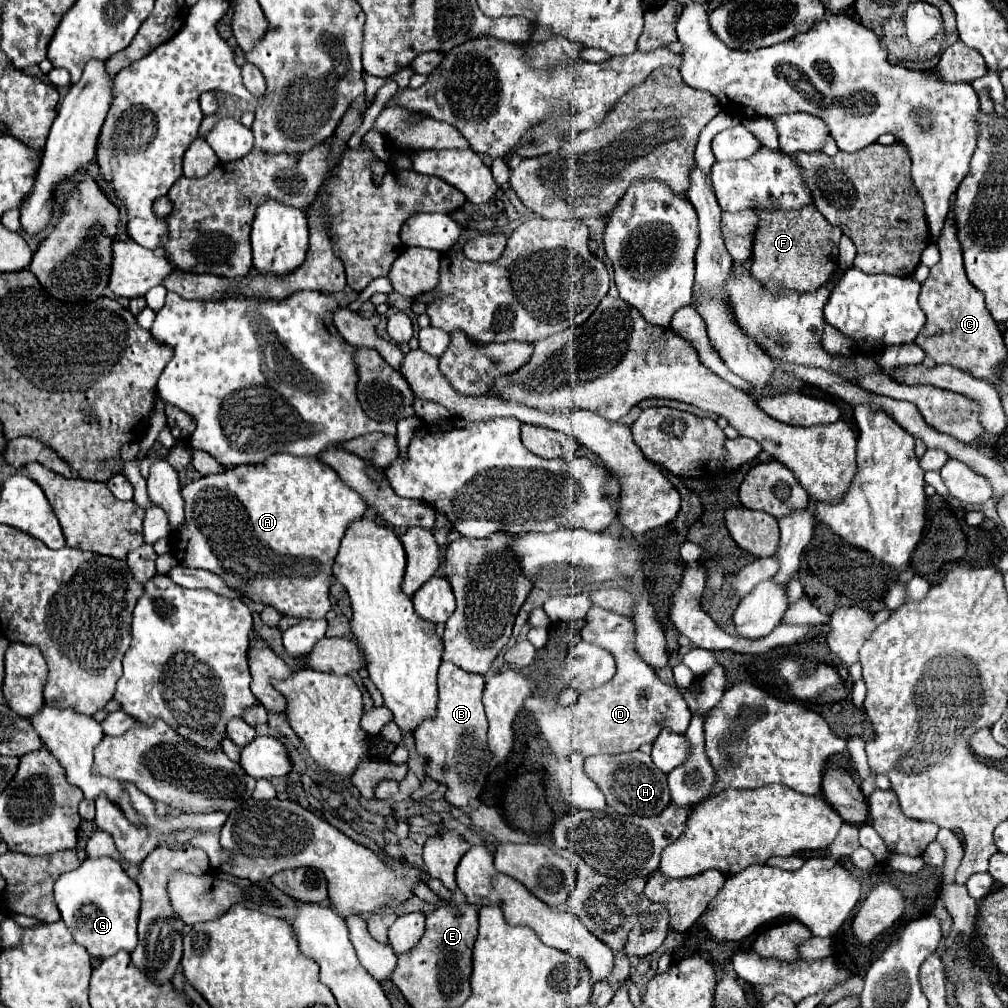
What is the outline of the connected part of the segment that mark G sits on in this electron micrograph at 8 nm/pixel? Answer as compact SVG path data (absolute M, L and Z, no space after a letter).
M109 856L87 858L77 870L61 874L55 882L55 904L73 940L85 946L93 958L105 960L119 950L135 950L141 896L139 886L123 872L117 860Z

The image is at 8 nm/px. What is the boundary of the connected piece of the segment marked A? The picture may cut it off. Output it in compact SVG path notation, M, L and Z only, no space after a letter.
M290 453L267 456L263 464L257 463L257 466L255 466L255 464L249 464L249 466L243 466L243 464L241 464L241 466L230 468L228 471L223 470L223 472L217 472L217 474L203 476L203 478L199 478L199 480L183 486L183 488L181 488L181 496L183 496L183 500L185 500L185 522L177 528L175 536L171 536L171 548L173 548L171 552L173 552L173 556L177 558L177 562L179 562L181 566L187 566L187 568L203 568L203 570L209 570L209 572L221 576L231 590L239 589L243 579L249 579L246 583L253 586L257 593L262 592L263 587L265 587L263 584L264 578L261 574L268 574L275 570L276 565L283 565L283 557L286 554L296 557L295 563L304 559L307 563L319 565L319 571L323 572L325 570L325 563L321 562L322 554L324 552L326 553L328 548L329 552L334 553L334 558L329 559L335 560L337 550L339 550L339 542L341 542L343 534L347 532L349 524L355 522L355 520L365 518L367 508L369 508L367 502L361 498L361 494L359 494L357 490L353 490L351 486L347 486L347 484L341 480L341 476L339 476L331 466L325 466L319 458L297 458L297 456L293 457L293 455L290 455Z

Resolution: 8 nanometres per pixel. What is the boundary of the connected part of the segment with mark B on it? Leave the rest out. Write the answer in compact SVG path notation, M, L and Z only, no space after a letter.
M443 662L439 670L439 704L433 718L425 718L417 730L415 746L421 756L425 756L425 772L429 778L447 784L445 800L457 808L467 806L481 792L485 772L491 762L487 748L487 716L481 704L485 678L479 674L469 674L451 662Z

